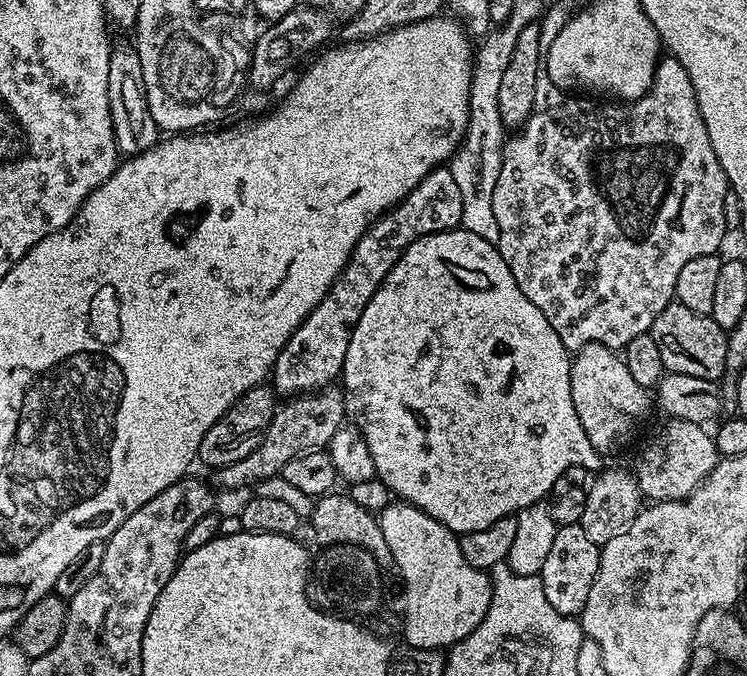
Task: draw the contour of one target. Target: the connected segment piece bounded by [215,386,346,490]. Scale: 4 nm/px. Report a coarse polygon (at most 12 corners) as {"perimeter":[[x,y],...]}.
{"perimeter":[[339,387],[277,407],[264,441],[219,469],[221,489],[281,475],[290,458],[327,449],[345,420]]}

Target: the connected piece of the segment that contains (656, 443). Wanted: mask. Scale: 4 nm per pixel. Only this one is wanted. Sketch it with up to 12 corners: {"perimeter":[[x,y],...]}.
{"perimeter":[[673,419],[634,467],[648,502],[684,500],[714,470],[713,433]]}

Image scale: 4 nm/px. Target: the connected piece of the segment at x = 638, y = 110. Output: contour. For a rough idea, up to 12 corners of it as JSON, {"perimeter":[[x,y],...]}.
{"perimeter":[[671,54],[628,103],[541,78],[494,186],[562,346],[651,333],[724,244]]}

